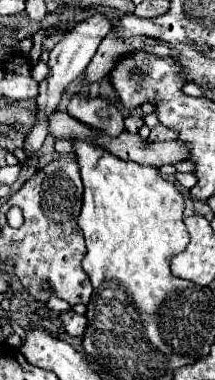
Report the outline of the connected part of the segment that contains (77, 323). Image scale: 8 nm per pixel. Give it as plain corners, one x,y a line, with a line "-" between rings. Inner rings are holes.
63,311
63,313
59,313
59,321
61,321
63,329
65,329
69,335
77,335
77,337
83,335
83,329
85,329
85,325
87,325
85,315
77,315
75,311

